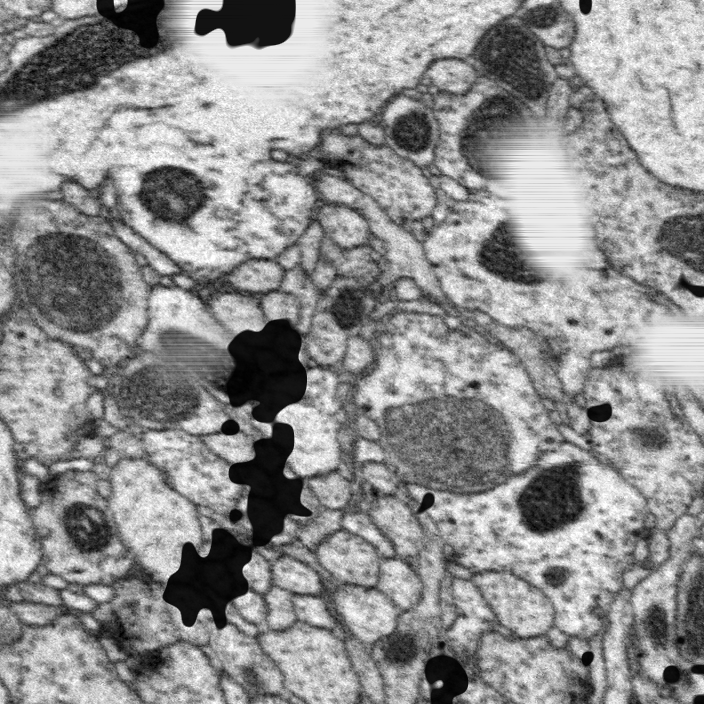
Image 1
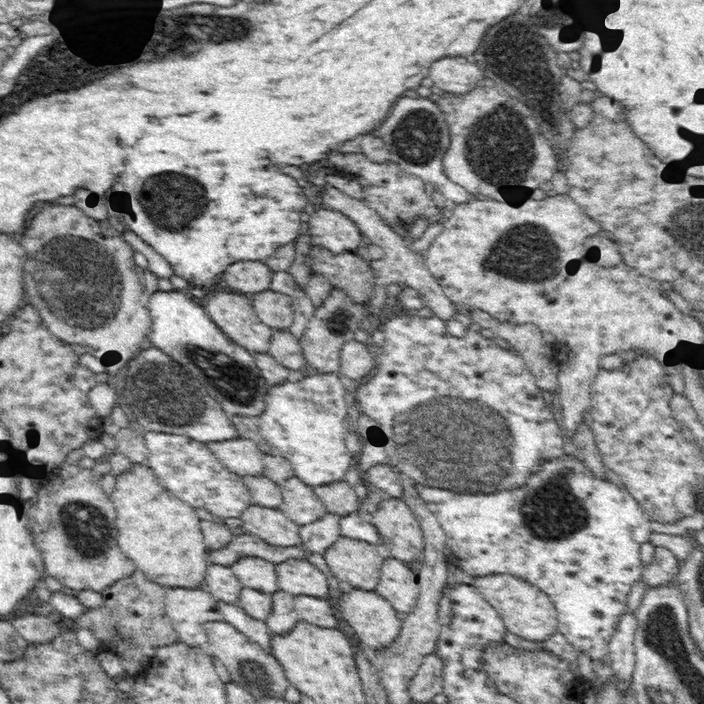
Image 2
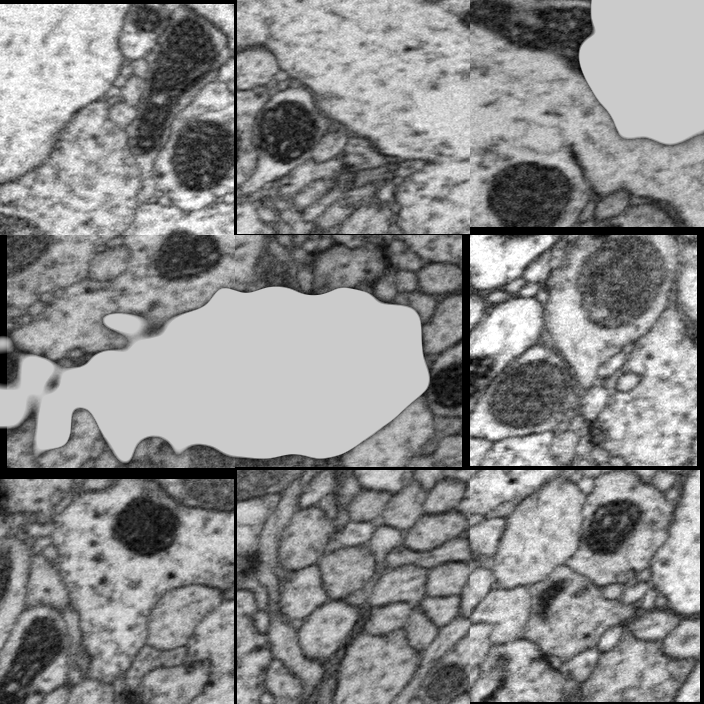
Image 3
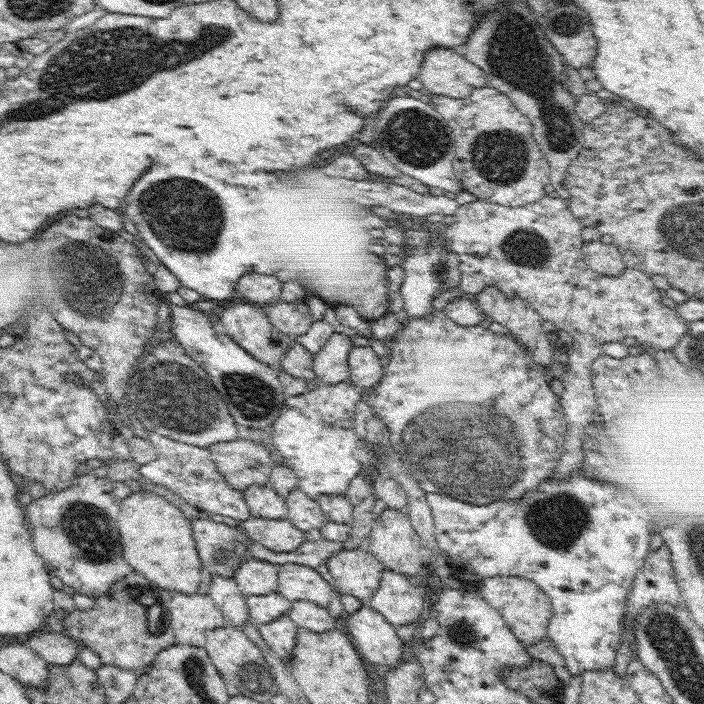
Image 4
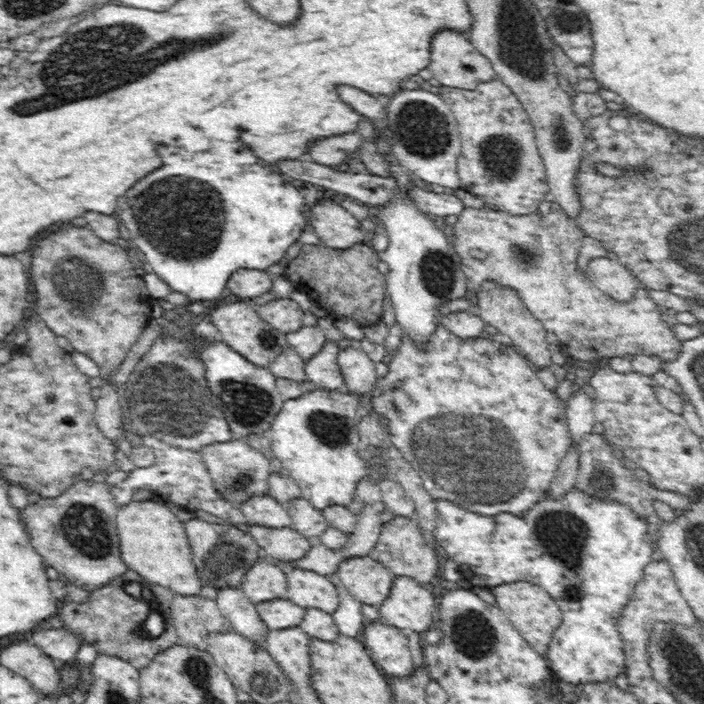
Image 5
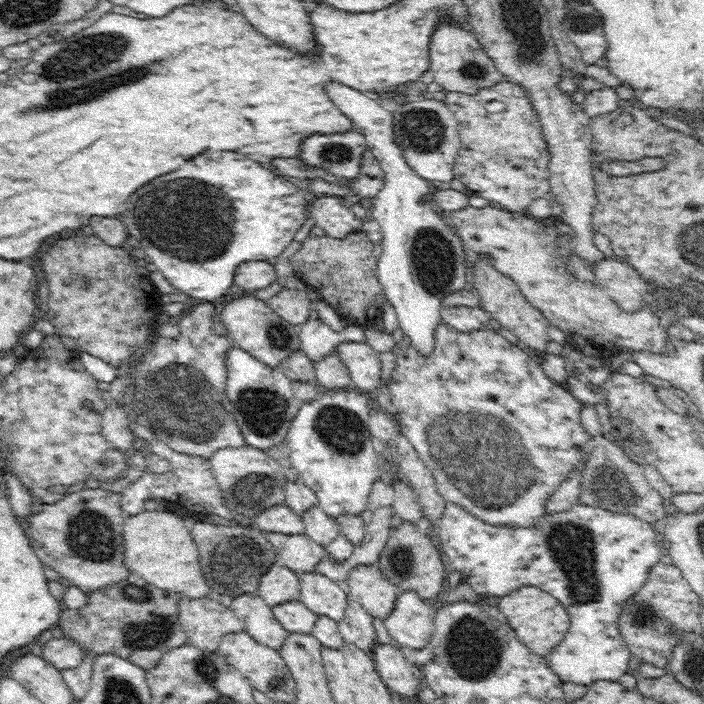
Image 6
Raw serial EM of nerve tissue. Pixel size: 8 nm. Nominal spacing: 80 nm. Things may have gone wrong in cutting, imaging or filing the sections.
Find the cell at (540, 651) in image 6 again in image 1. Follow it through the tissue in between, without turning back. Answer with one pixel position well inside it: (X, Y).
(523, 609)

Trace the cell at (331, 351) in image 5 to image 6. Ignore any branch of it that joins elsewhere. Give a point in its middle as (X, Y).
(331, 372)

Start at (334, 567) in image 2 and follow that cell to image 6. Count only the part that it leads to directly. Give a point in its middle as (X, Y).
(377, 595)

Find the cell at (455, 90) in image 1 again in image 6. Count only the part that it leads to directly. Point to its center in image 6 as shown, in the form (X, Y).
(456, 57)

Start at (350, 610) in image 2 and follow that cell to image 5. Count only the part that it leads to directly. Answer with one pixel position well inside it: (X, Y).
(389, 646)

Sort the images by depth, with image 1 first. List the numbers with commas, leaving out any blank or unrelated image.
1, 2, 3, 4, 5, 6

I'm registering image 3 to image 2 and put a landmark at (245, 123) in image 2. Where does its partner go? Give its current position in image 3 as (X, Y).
(464, 112)

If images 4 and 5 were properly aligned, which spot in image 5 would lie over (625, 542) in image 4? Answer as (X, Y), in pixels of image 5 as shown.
(625, 549)

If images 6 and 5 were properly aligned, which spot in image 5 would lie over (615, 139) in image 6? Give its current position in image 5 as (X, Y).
(609, 144)

